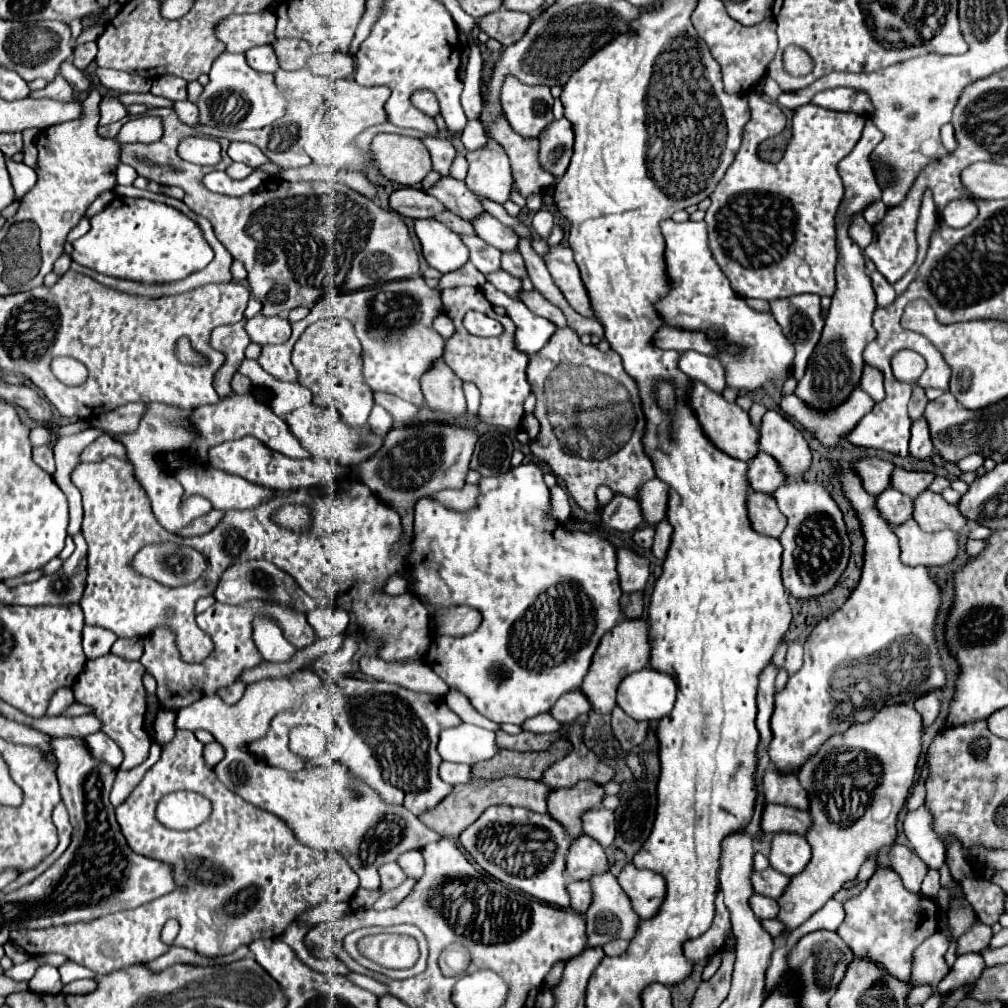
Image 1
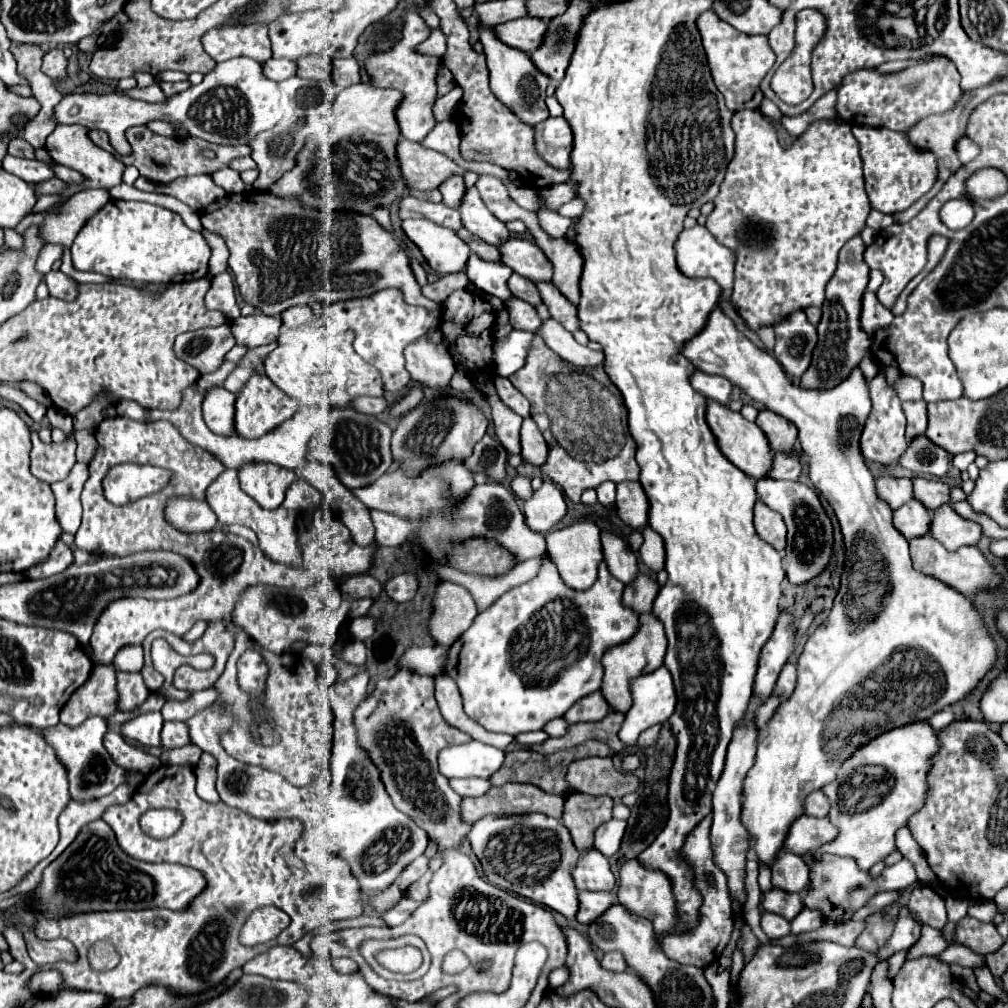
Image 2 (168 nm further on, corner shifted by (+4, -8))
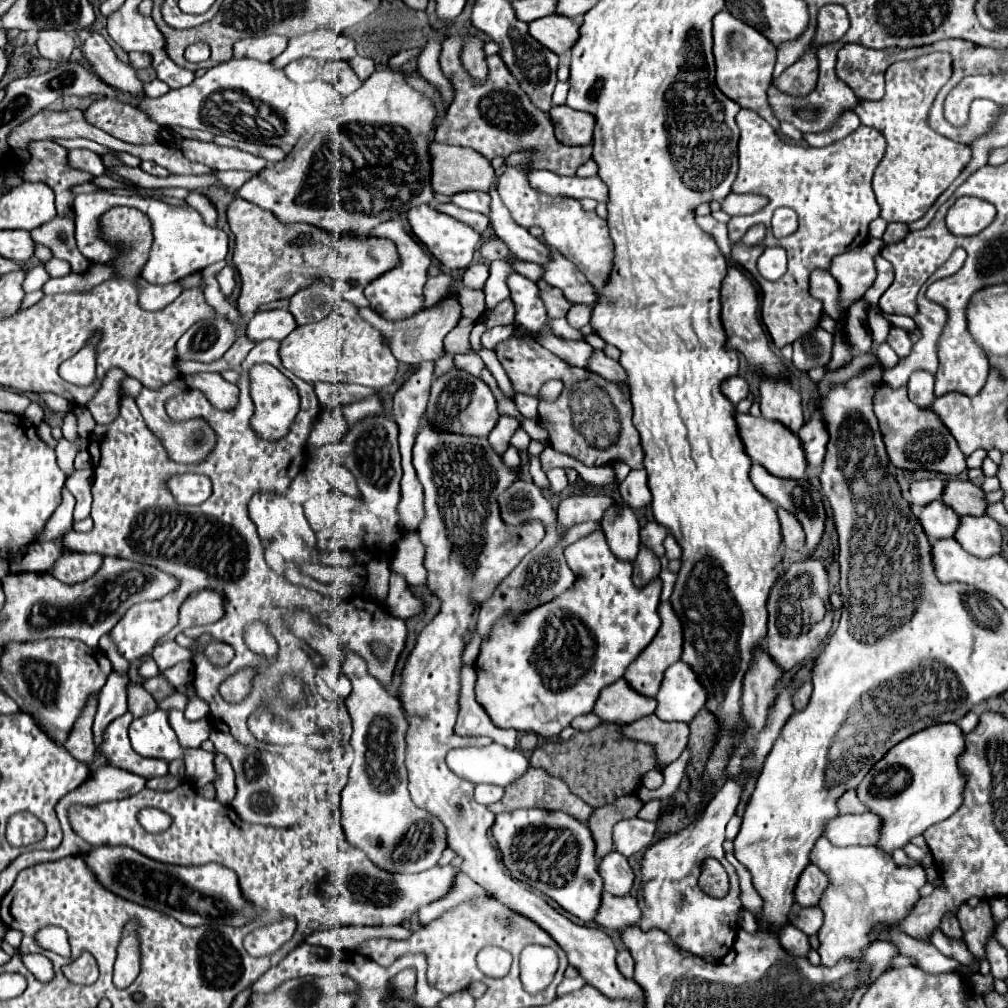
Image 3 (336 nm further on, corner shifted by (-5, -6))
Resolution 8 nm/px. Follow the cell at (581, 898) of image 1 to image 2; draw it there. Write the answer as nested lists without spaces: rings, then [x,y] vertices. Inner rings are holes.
[[[578,891],[578,913],[576,919],[580,923],[590,923],[600,917],[612,903],[616,895],[612,891]]]

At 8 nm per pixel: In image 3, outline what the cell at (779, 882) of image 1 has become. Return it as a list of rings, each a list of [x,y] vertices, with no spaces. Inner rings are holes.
[[[797,903],[791,907],[789,913],[789,923],[795,925],[799,931],[803,931],[805,935],[817,935],[821,925],[823,925],[823,913],[819,907],[799,907]]]

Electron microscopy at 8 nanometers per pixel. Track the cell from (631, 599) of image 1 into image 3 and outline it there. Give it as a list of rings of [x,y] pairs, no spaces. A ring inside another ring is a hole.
[[[641,545],[639,553],[637,553],[635,561],[633,561],[633,583],[637,587],[643,587],[651,579],[659,577],[659,569],[661,569],[659,557],[651,549]]]

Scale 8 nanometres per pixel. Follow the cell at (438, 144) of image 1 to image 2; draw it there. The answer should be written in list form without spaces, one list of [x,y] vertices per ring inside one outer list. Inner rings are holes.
[[[454,175],[454,177],[446,179],[438,189],[440,189],[440,193],[442,193],[442,197],[444,197],[444,203],[446,203],[448,207],[458,207],[458,205],[460,205],[460,197],[462,197],[464,191],[466,191],[464,181],[462,181],[460,175]]]

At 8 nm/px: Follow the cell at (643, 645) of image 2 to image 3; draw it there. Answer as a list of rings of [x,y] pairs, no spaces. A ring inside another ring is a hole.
[[[669,601],[659,605],[659,615],[661,615],[661,621],[663,621],[659,633],[647,645],[647,651],[643,651],[643,655],[639,655],[639,659],[635,659],[635,663],[627,669],[627,675],[625,675],[625,679],[631,683],[631,687],[635,691],[639,691],[641,695],[647,695],[647,697],[655,697],[657,695],[657,691],[661,687],[661,681],[663,681],[665,669],[669,665],[673,665],[675,661],[679,661],[679,657],[683,653],[683,627],[681,627],[681,621],[675,615],[675,611],[673,611]]]

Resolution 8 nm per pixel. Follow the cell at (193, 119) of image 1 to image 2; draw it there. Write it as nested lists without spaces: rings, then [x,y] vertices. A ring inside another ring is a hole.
[[[150,85],[150,87],[136,87],[136,89],[130,89],[130,91],[122,91],[124,95],[130,95],[132,99],[142,99],[142,101],[148,101],[148,103],[164,103],[166,101],[166,95],[162,93],[162,89],[158,89],[158,85]]]

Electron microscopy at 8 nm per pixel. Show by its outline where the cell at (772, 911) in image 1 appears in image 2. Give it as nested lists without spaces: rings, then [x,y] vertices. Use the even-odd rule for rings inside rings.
[[[764,911],[762,919],[760,919],[760,927],[764,929],[764,933],[770,939],[780,939],[780,937],[790,933],[790,923],[784,917],[778,917],[776,913],[766,913]]]

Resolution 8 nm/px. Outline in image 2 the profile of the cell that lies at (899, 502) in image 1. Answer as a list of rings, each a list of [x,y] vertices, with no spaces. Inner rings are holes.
[[[912,499],[894,511],[894,527],[906,539],[926,535],[928,525],[930,525],[930,511],[920,501]]]

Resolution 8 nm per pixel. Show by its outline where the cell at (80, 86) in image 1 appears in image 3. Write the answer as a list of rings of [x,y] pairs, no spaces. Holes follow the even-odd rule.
[[[43,29],[39,31],[39,39],[35,45],[45,59],[63,61],[69,59],[75,47],[75,39],[71,37],[71,33],[65,33],[61,29]]]

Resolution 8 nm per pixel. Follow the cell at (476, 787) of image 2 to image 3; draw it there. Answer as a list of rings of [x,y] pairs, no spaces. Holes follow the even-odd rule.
[[[477,785],[475,787],[475,799],[481,805],[497,803],[503,797],[503,793],[505,793],[505,789],[503,787],[497,787],[497,785]]]

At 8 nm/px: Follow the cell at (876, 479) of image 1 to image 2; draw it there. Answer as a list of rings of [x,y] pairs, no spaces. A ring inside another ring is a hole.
[[[876,477],[874,479],[876,493],[882,501],[886,501],[892,509],[898,509],[906,501],[912,499],[912,483],[910,479],[898,479],[898,477]]]

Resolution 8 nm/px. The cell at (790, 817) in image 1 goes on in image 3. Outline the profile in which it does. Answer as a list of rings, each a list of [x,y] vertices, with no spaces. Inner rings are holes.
[[[873,813],[839,815],[827,825],[825,837],[835,845],[875,845],[881,831],[881,821]]]

